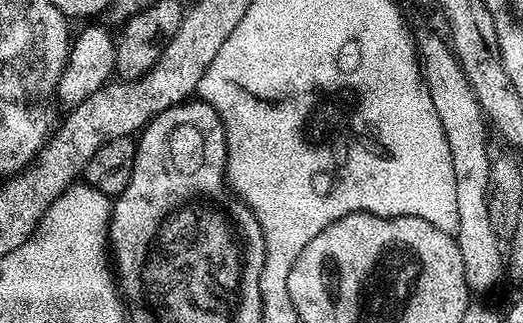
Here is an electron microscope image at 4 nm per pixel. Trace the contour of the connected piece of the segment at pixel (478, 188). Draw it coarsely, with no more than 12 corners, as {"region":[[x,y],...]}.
{"region":[[414,39],[452,156],[465,282],[506,274],[488,124],[449,41]]}

